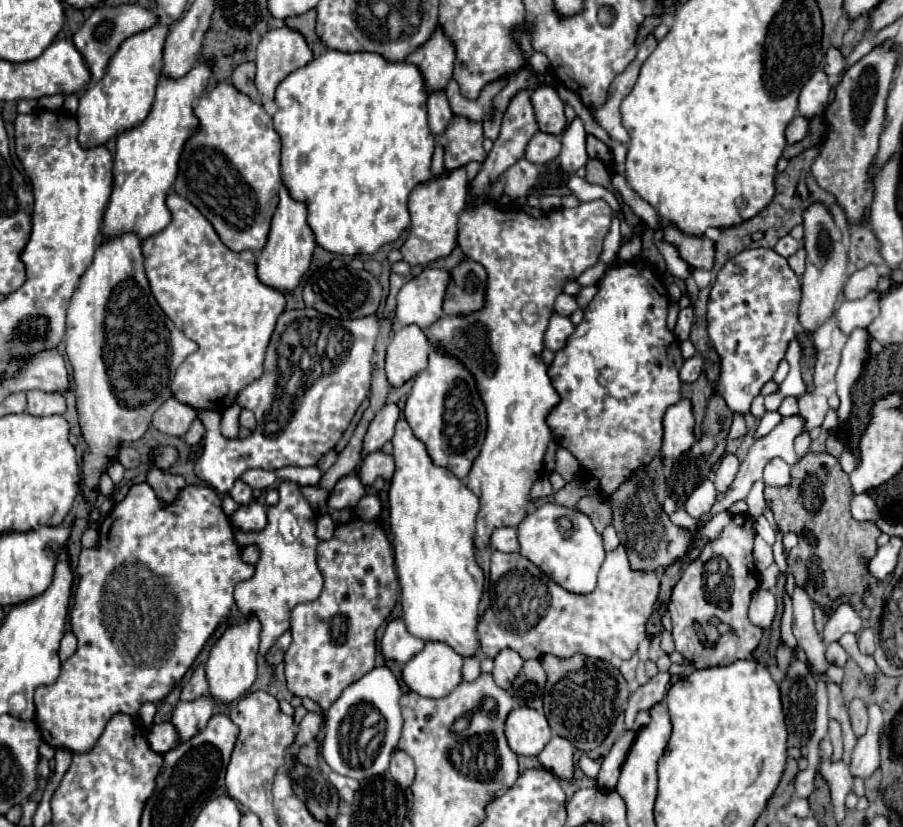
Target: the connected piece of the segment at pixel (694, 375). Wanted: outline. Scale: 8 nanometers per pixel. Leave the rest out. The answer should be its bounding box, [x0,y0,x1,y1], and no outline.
[680,355,704,383]

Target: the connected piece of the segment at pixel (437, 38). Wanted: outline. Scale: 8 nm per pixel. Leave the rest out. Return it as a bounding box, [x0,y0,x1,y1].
[406,25,456,91]

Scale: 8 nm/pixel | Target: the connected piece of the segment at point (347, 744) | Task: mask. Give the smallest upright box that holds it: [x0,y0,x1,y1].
[324,665,402,779]

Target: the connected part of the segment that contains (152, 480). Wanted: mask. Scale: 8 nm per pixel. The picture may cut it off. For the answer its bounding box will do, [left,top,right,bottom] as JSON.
[146,467,186,507]

